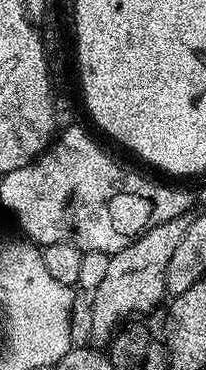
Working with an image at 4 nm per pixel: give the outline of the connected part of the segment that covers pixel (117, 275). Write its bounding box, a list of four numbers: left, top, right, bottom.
[89,216,188,338]

